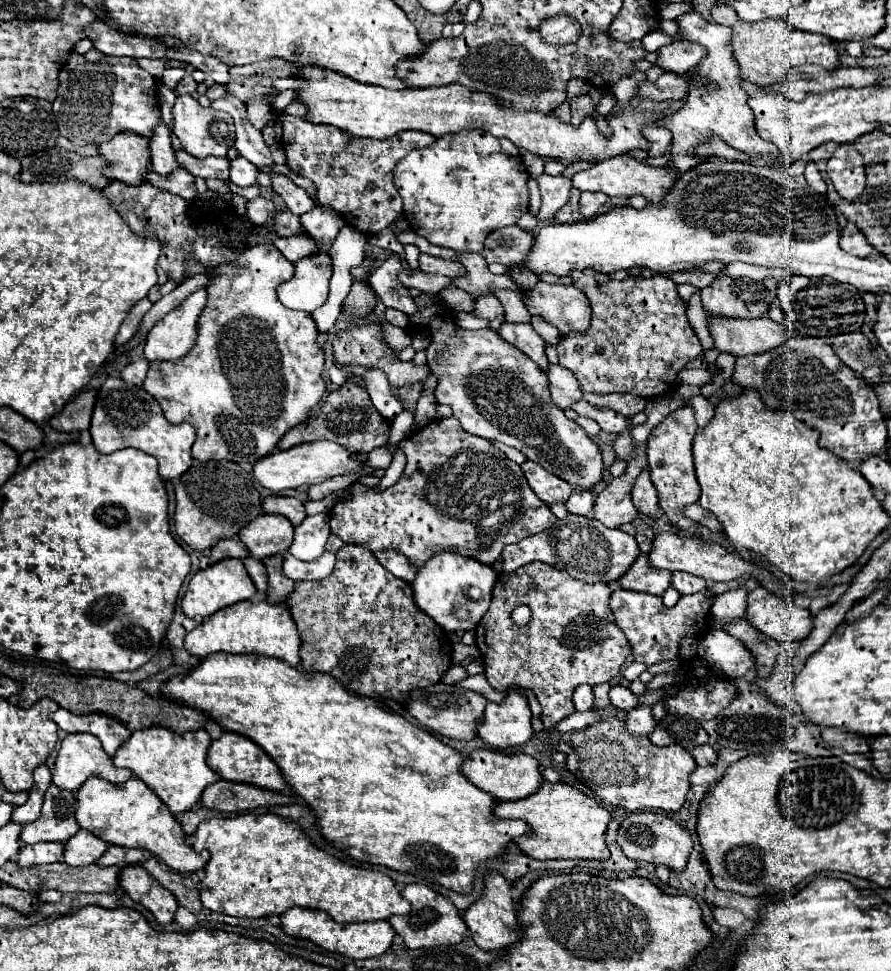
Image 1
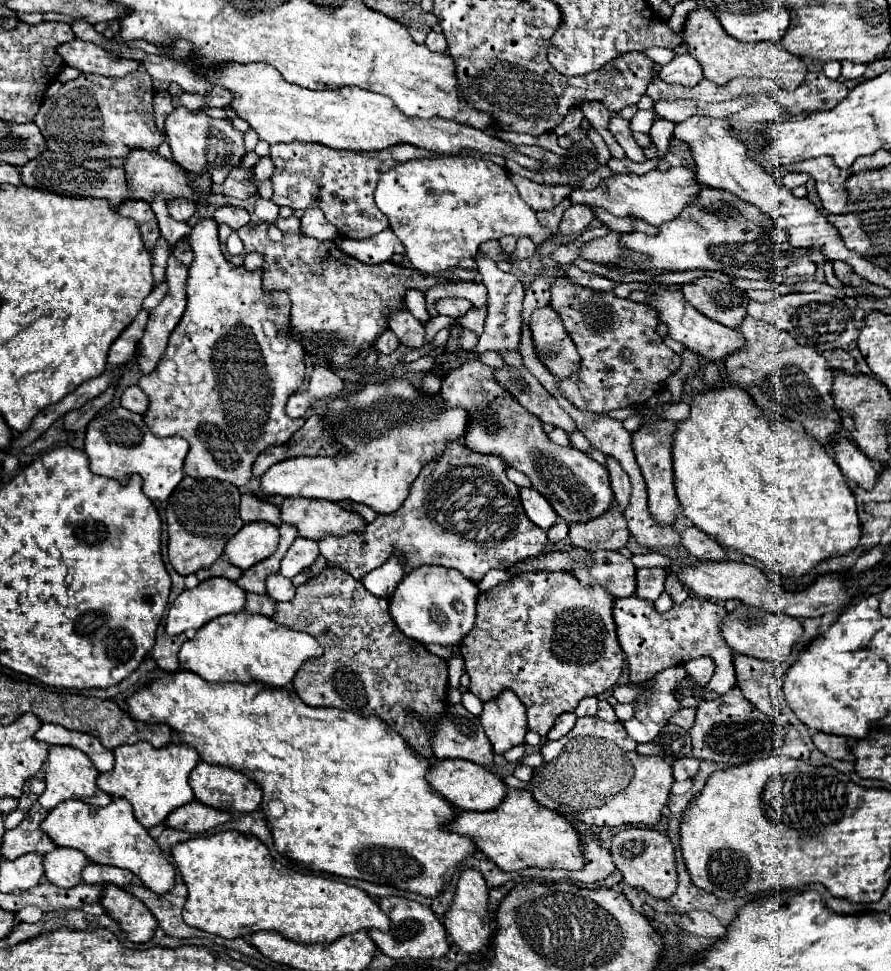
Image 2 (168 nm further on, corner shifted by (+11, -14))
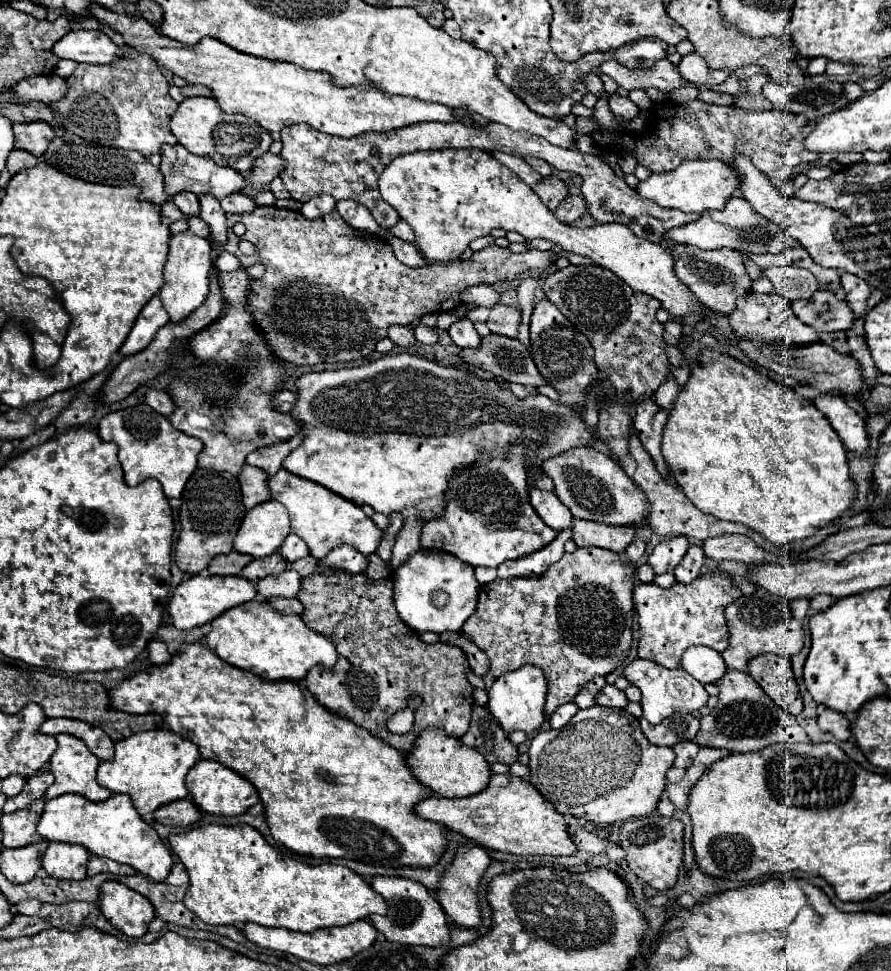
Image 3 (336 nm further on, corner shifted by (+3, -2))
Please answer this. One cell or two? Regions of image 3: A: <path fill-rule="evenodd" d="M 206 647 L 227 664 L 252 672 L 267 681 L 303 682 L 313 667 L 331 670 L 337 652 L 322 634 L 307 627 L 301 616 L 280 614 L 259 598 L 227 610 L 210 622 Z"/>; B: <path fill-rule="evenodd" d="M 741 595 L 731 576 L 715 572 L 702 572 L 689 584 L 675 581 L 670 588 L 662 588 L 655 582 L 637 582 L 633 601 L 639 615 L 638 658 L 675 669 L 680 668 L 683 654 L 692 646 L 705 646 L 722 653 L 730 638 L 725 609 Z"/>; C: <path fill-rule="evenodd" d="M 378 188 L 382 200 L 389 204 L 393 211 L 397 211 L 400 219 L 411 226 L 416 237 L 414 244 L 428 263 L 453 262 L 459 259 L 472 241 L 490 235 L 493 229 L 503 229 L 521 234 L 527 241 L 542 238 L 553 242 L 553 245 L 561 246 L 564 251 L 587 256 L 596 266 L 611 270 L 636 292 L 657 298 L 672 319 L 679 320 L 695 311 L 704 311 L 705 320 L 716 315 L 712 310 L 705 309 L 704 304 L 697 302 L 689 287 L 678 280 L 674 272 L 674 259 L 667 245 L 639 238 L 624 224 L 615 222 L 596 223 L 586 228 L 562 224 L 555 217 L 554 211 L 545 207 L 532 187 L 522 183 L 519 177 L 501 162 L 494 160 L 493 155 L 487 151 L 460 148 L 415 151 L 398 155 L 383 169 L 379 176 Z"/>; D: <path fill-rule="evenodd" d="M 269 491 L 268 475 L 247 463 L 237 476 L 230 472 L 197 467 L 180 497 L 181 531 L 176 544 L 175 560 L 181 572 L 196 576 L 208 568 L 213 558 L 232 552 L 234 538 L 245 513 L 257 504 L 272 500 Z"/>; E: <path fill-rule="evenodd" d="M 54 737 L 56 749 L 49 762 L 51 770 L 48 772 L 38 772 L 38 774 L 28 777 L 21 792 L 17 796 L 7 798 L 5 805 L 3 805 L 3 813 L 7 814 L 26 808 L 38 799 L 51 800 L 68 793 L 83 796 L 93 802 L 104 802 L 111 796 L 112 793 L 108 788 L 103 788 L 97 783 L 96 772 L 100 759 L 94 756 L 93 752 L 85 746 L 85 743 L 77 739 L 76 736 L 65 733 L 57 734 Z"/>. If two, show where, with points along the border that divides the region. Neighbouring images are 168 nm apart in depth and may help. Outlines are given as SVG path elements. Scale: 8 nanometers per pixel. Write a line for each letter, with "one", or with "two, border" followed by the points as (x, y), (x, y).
A: one
B: one
C: one
D: two, border (236, 476), (240, 488), (241, 501), (247, 509)
E: two, border (50, 771), (53, 780), (44, 792), (45, 798)

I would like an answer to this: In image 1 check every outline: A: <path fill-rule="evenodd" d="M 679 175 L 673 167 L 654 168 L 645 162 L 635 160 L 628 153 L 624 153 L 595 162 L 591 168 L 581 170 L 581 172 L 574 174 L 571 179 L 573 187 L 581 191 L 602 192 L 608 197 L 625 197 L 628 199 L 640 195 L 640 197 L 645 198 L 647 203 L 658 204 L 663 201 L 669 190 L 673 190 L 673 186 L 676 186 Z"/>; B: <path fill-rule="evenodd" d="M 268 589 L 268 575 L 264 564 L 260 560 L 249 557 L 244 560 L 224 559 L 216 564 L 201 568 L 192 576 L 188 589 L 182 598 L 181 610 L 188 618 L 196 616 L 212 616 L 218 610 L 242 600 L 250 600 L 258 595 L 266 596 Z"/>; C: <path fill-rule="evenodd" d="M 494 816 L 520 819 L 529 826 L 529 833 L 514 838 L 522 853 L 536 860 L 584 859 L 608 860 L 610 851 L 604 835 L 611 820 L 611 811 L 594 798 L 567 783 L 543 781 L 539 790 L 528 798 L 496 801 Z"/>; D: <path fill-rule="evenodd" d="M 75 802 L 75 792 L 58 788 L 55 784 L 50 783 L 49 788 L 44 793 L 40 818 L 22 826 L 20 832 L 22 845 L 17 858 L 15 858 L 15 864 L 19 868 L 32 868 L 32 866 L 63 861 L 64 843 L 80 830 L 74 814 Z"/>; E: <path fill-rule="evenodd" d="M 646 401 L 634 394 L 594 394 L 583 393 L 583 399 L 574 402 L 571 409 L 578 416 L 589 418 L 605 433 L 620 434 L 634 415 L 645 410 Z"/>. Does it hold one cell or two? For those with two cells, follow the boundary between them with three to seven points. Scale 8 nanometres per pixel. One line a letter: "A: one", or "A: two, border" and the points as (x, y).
A: one
B: two, border (243, 560), (243, 565), (258, 594)
C: one
D: two, border (63, 843), (61, 841), (38, 841), (31, 844), (22, 844)
E: two, border (583, 399), (585, 398), (596, 406), (609, 407), (629, 419)

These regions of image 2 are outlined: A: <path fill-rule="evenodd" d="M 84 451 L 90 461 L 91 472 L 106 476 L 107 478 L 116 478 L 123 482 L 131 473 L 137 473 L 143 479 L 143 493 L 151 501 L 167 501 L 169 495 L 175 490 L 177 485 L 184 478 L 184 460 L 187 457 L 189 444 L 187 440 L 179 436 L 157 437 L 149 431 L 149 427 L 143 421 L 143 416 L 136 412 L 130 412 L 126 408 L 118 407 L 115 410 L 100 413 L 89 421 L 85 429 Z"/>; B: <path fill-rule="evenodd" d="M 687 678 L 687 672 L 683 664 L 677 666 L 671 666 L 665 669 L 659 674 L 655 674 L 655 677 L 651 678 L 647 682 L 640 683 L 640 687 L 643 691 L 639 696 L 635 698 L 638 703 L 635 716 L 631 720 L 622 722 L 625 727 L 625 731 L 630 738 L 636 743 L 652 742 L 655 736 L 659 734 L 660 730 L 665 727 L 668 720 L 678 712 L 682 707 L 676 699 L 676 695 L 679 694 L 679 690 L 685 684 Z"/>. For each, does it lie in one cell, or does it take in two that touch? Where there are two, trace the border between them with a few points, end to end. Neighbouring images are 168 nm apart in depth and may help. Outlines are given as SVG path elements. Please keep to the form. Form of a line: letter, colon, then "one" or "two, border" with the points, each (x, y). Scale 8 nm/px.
A: one
B: one

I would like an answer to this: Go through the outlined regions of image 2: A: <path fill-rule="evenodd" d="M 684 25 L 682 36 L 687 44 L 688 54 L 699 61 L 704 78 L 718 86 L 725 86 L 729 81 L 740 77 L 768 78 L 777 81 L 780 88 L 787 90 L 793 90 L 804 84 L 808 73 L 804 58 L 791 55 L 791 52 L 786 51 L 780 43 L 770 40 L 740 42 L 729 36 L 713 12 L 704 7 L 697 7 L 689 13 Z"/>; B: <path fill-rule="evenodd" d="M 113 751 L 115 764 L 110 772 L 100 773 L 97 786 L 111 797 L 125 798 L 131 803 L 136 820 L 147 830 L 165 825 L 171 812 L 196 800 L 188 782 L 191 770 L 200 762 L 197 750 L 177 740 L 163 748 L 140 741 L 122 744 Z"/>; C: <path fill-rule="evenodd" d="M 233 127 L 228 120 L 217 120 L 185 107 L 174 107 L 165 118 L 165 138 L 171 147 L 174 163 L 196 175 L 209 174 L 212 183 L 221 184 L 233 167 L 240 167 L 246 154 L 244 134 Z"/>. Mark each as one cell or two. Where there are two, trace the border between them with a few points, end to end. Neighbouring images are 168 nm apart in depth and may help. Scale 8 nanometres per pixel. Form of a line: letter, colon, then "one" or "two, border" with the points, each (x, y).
A: one
B: one
C: one

